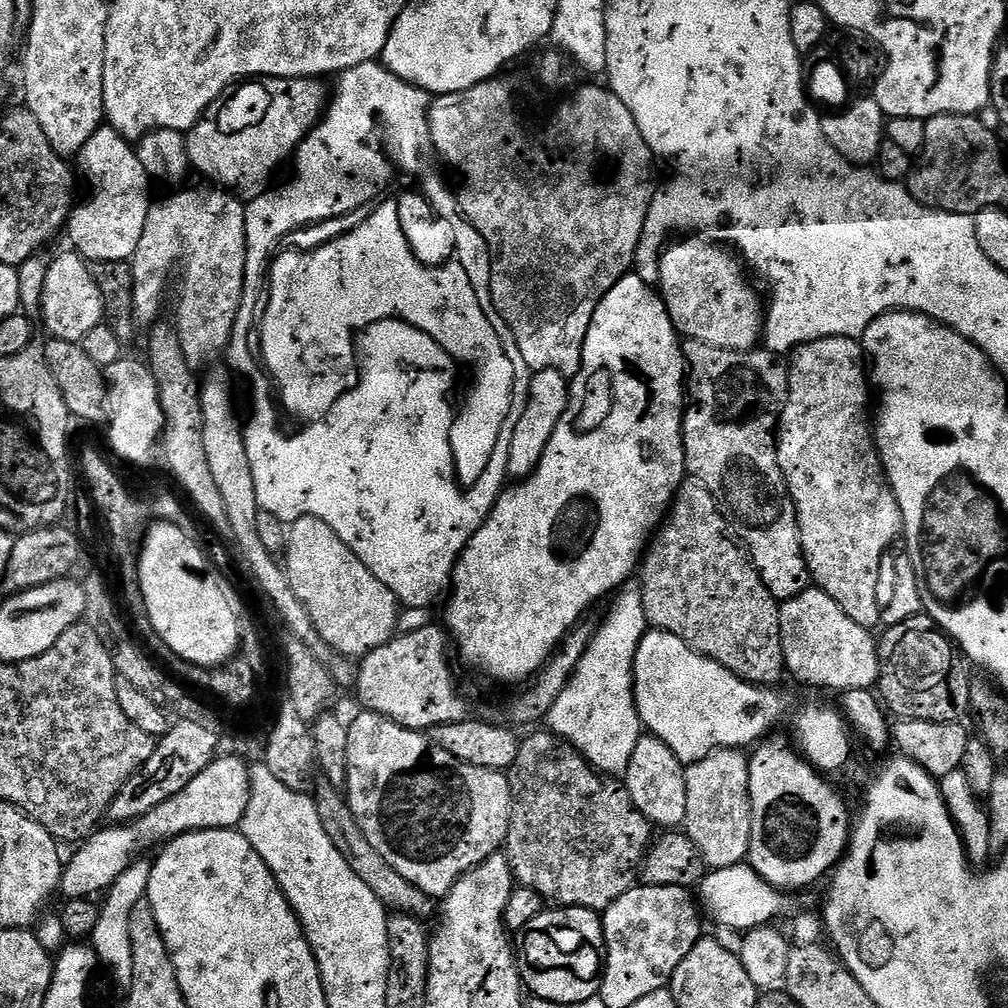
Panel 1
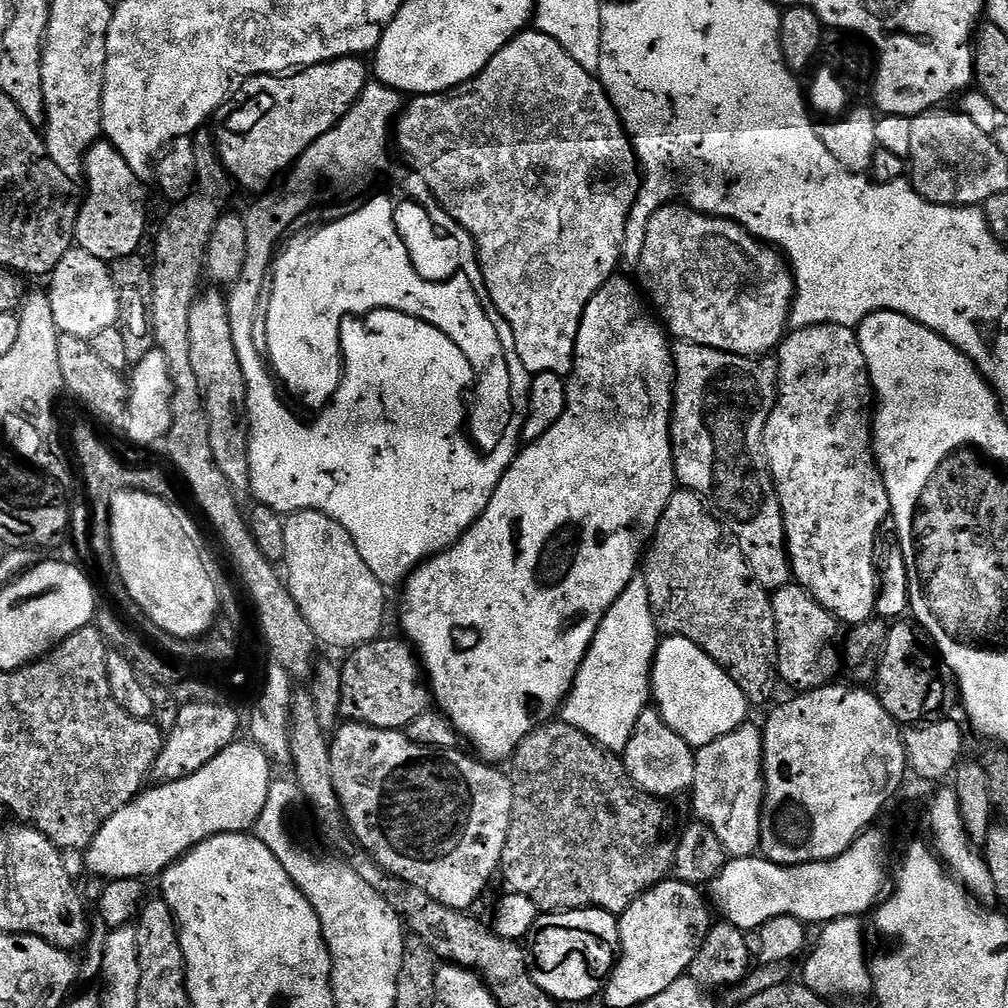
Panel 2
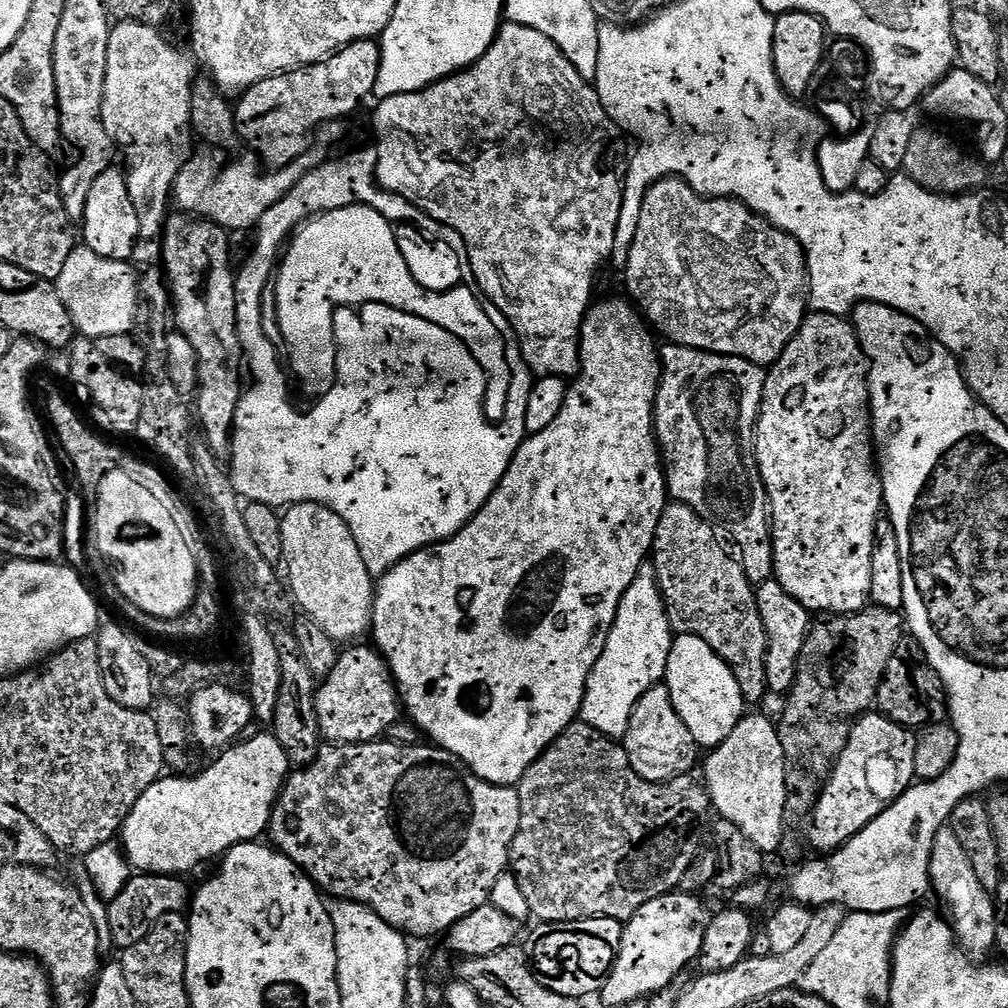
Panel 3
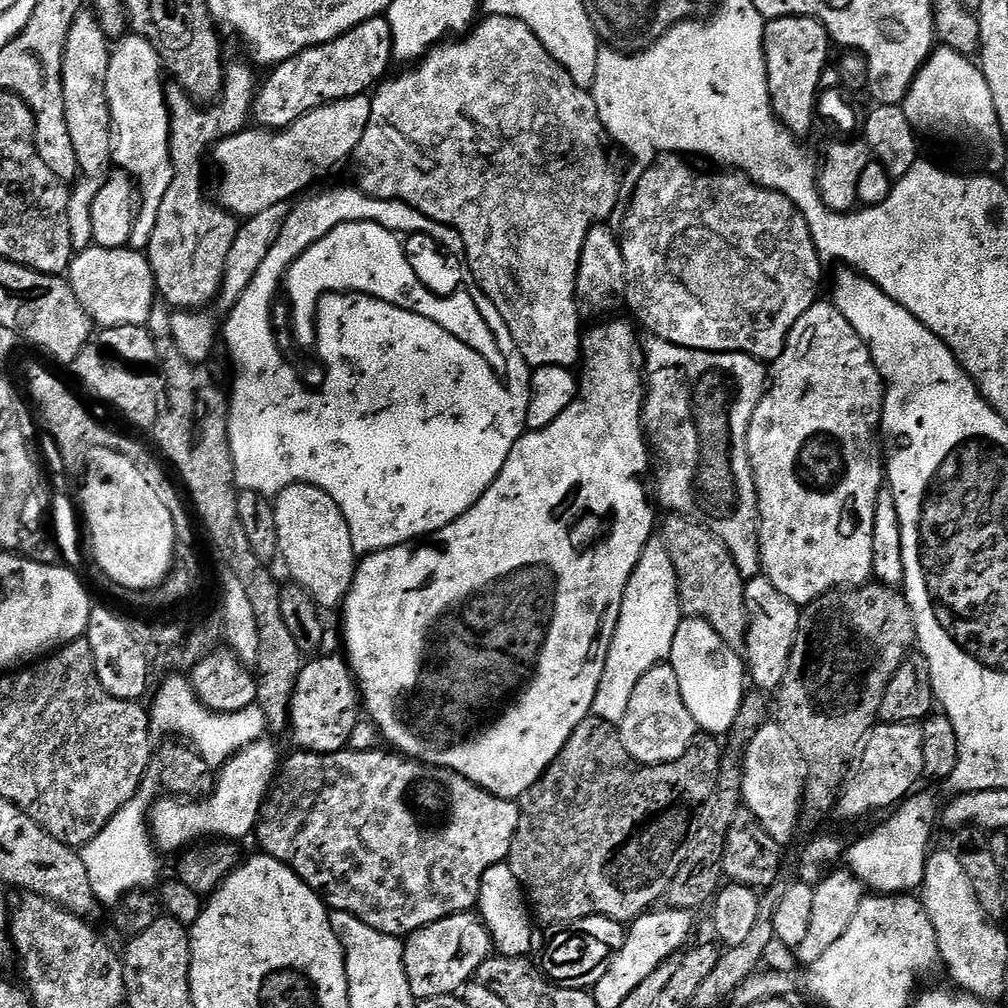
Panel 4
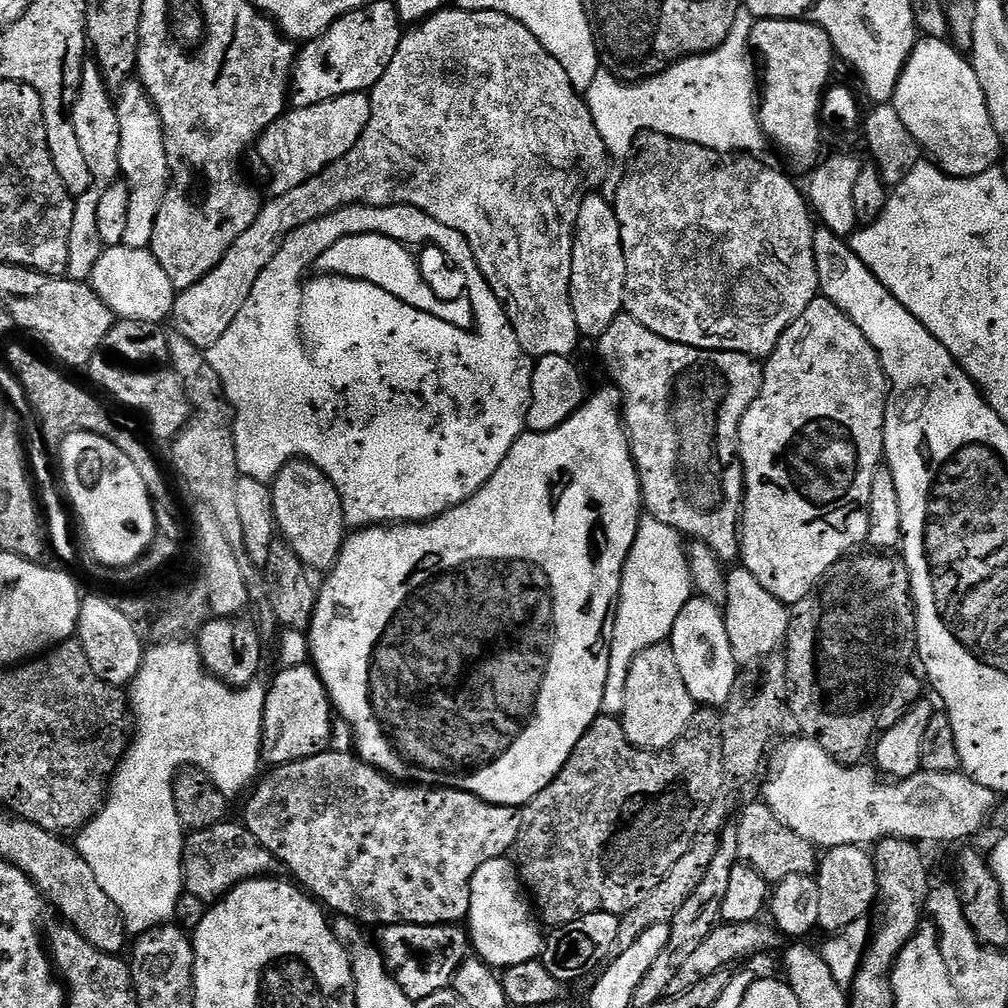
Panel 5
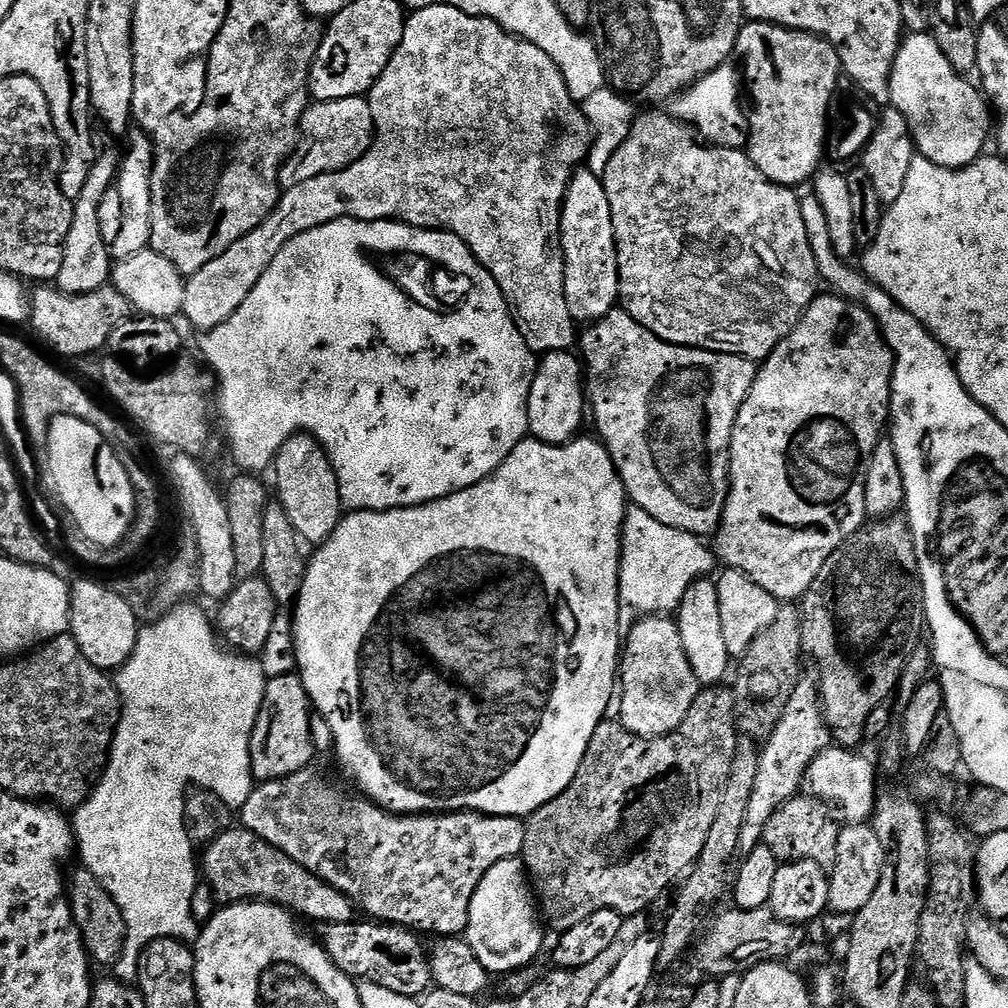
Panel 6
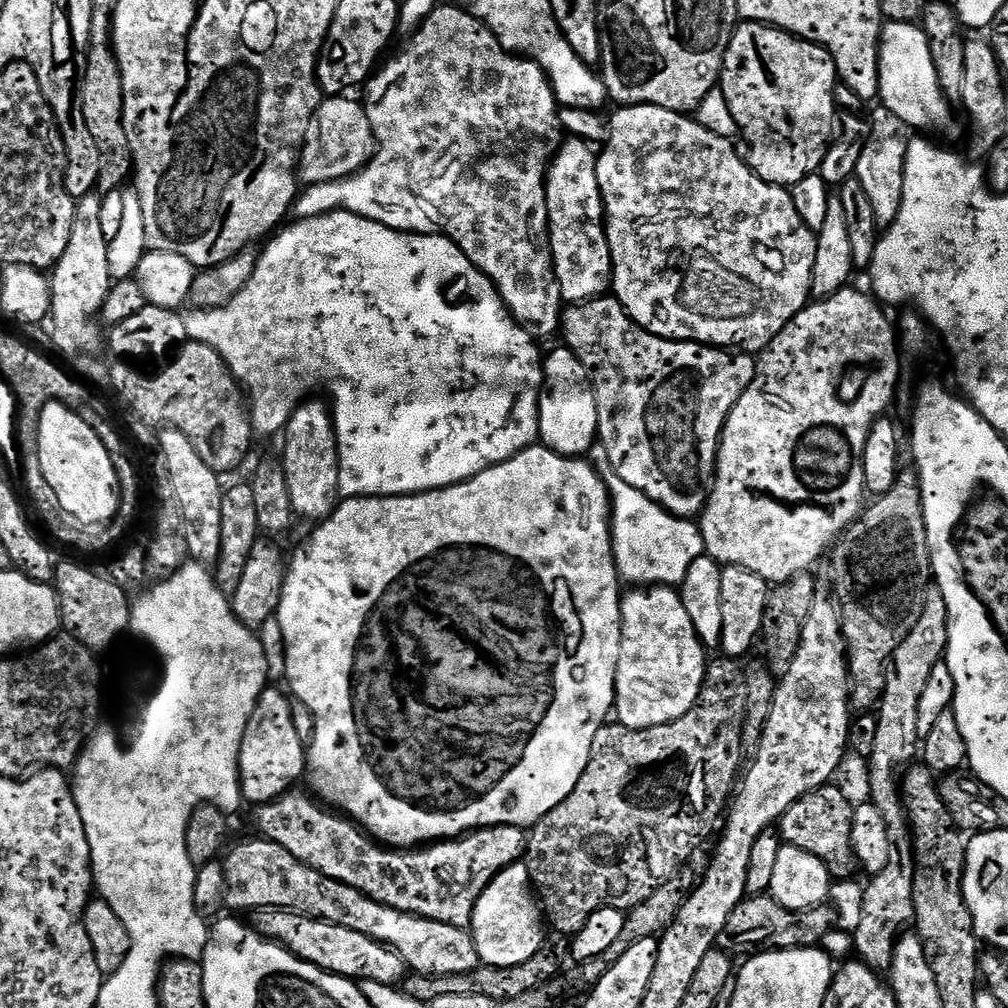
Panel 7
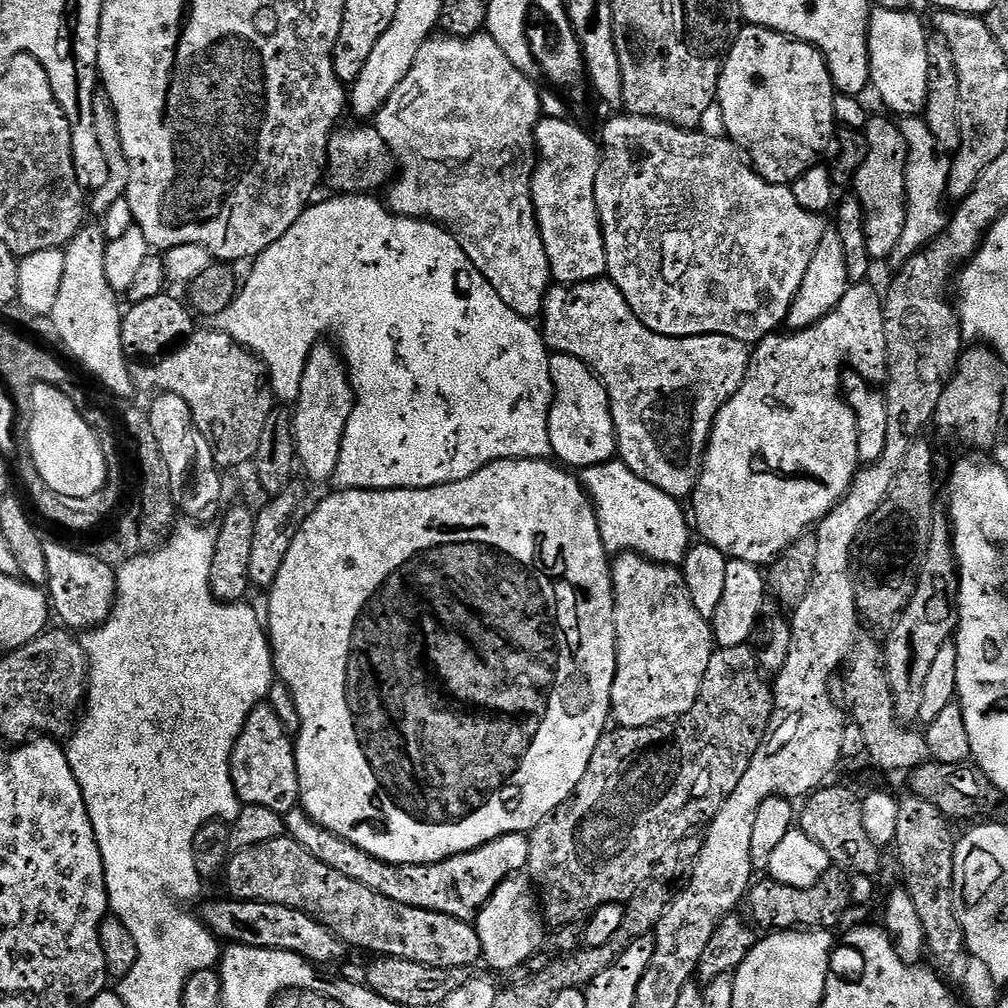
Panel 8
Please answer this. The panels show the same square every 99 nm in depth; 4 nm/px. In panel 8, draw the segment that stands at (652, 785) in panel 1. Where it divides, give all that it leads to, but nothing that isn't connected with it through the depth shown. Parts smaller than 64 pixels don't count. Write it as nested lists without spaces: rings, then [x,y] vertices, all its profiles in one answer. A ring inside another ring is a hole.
[[[636,552],[619,553],[611,561],[612,565],[612,593],[614,594],[614,626],[616,627],[616,673],[612,683],[612,711],[615,723],[621,728],[637,728],[638,726],[650,726],[657,724],[659,720],[674,720],[677,716],[686,714],[690,706],[700,693],[702,678],[706,674],[706,666],[710,666],[710,658],[714,651],[714,641],[712,638],[712,626],[709,617],[698,614],[694,607],[694,598],[690,598],[690,590],[686,590],[684,573],[679,567],[671,564],[659,564],[653,560],[648,560],[645,556],[640,556]]]

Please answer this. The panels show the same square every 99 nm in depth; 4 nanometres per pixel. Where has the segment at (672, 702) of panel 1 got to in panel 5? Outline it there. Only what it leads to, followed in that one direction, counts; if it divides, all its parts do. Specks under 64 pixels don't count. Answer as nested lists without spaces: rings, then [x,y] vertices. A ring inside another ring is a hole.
[[[696,594],[682,606],[678,622],[670,637],[674,658],[678,658],[678,670],[682,670],[682,682],[690,690],[692,699],[700,706],[722,706],[734,690],[738,665],[734,650],[730,650],[730,634],[726,634],[726,622],[721,605],[715,600]]]

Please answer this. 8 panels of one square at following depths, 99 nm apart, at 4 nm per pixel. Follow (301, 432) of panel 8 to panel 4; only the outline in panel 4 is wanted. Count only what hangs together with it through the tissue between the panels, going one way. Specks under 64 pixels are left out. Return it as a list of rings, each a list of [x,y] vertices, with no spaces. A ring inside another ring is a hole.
[[[292,484],[274,498],[274,522],[278,522],[279,559],[284,560],[291,579],[311,594],[321,609],[339,609],[348,596],[356,573],[358,554],[350,538],[346,518],[326,494],[313,484]]]

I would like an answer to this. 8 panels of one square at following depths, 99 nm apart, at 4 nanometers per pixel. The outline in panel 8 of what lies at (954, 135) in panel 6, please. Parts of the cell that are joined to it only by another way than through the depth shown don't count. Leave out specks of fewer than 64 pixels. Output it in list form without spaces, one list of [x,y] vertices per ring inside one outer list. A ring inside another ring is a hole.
[[[876,8],[868,17],[870,84],[873,89],[876,87],[881,102],[889,108],[887,111],[897,112],[892,114],[900,118],[923,113],[926,102],[926,50],[930,36],[924,33],[924,24],[914,13]]]

